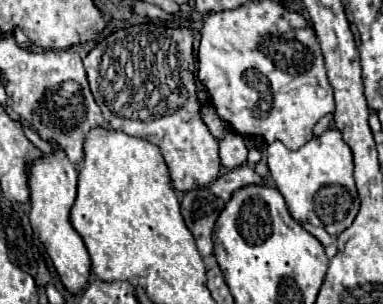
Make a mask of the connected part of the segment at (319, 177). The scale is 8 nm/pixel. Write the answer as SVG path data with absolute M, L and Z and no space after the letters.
M326 130L298 150L288 150L282 142L272 142L266 153L272 180L284 196L292 218L320 226L332 236L338 236L354 222L360 206L352 176L354 162L352 152L338 130Z

